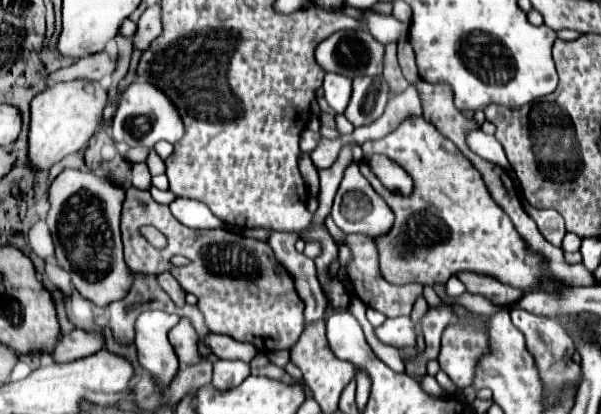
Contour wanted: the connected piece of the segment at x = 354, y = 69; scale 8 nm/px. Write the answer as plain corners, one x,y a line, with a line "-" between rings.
359,28
359,30
339,30
335,34
331,34
329,38
325,38
317,50
315,50
317,62
321,64
321,68
325,72
337,72
349,78
355,78
359,74
367,74
367,76
377,76
383,72
385,66
385,44
381,44
379,40
375,40
371,36
371,32
367,28

